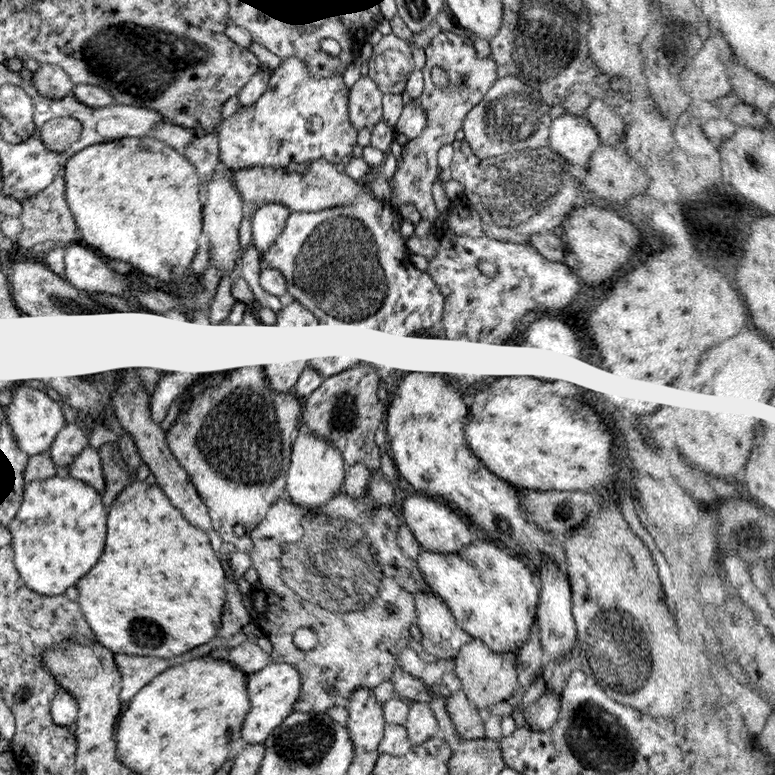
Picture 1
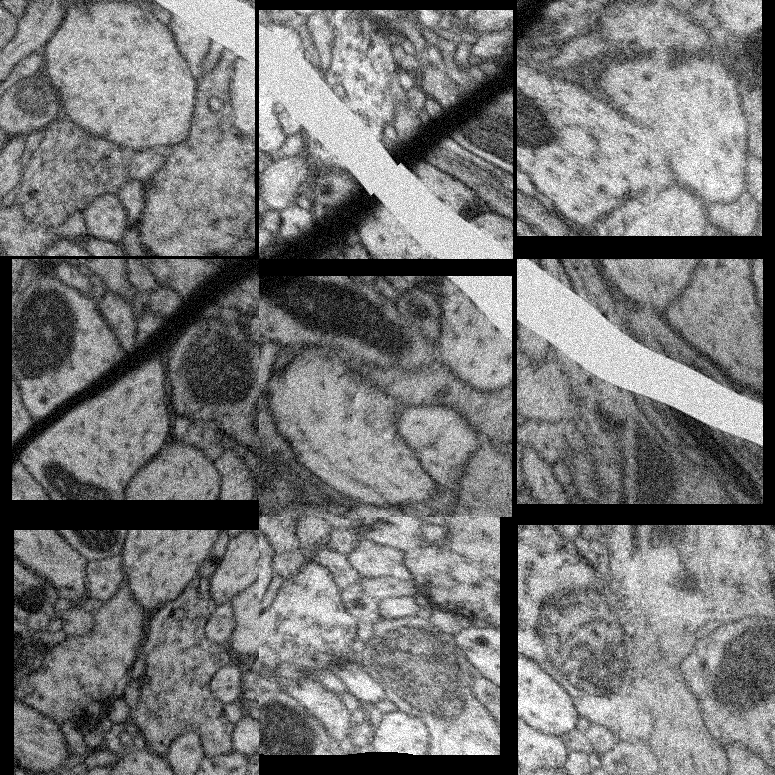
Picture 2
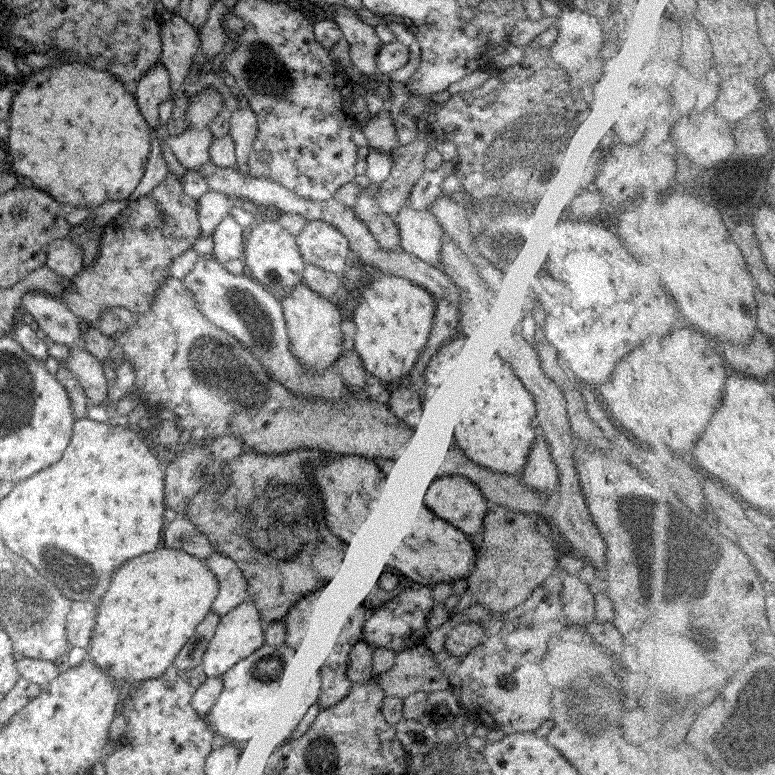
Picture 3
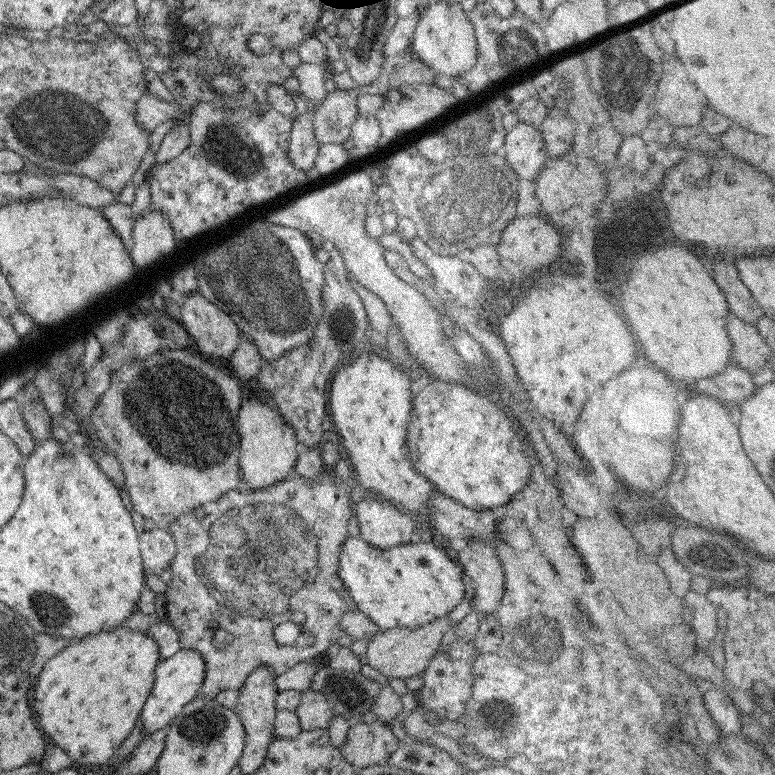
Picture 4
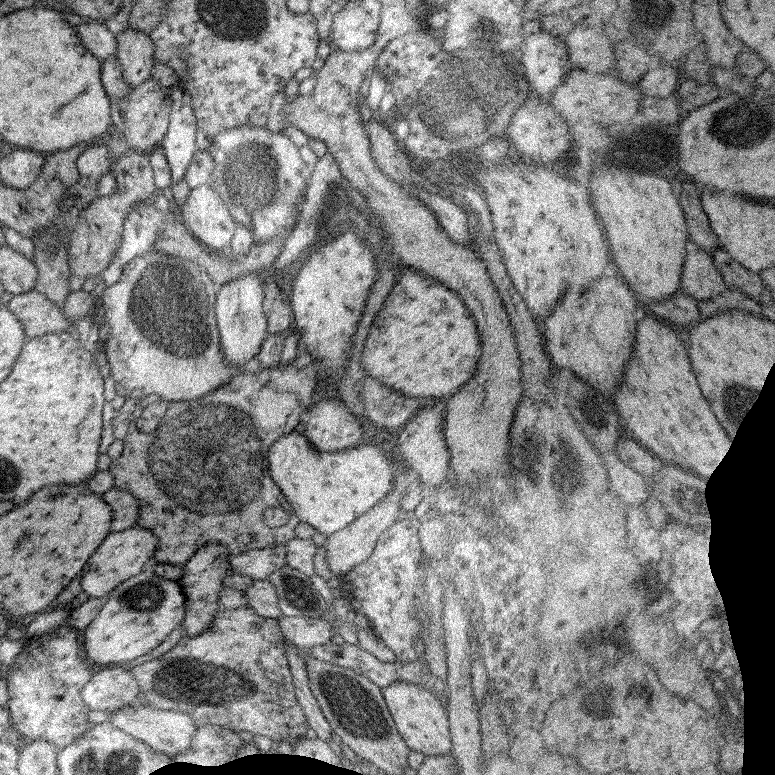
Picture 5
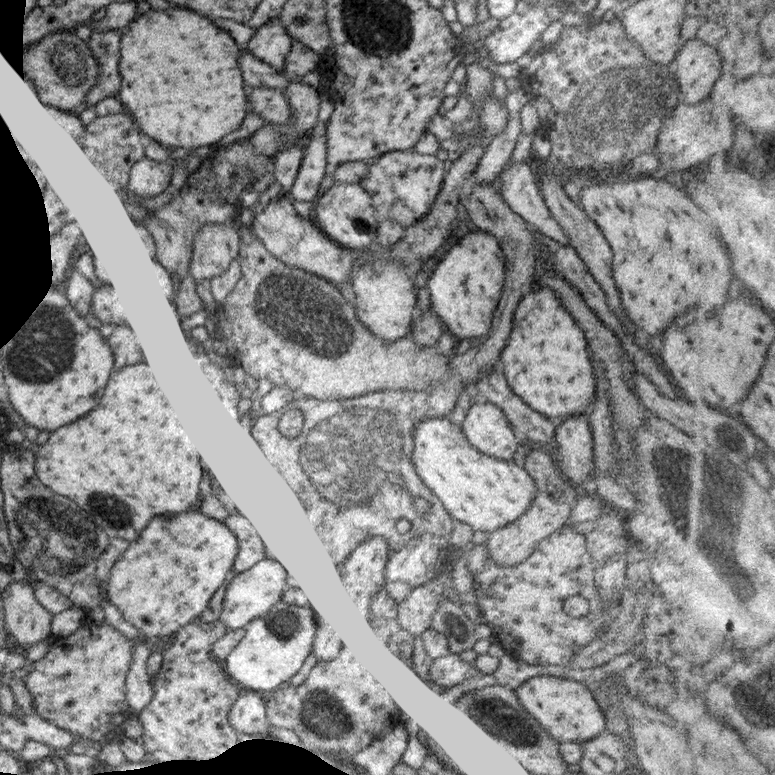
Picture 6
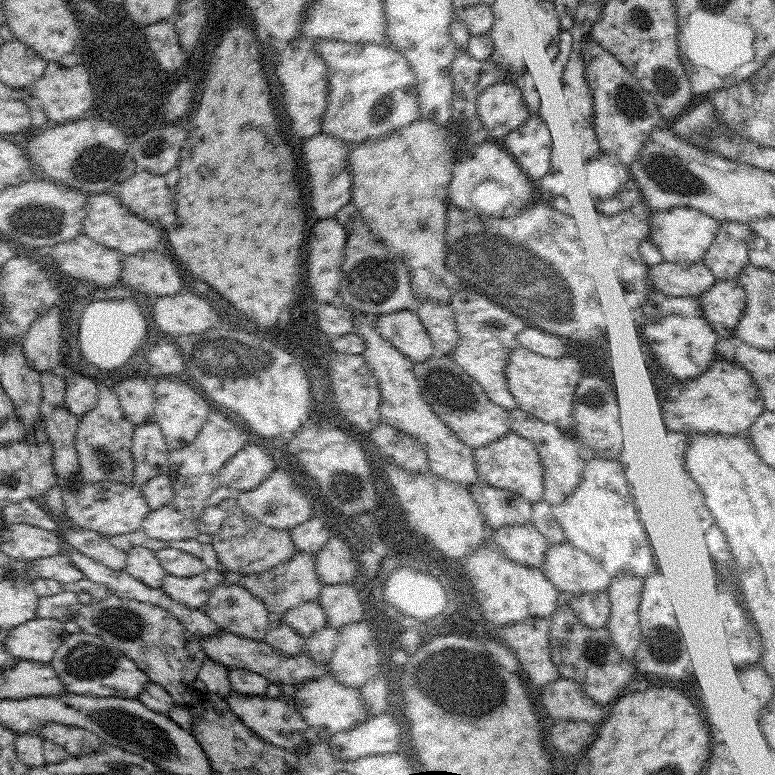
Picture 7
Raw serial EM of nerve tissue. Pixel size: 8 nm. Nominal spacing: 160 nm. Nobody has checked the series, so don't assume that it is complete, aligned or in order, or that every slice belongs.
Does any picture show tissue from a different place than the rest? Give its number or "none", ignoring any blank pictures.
7

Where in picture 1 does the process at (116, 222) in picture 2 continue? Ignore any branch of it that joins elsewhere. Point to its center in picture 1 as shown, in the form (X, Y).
(83, 271)

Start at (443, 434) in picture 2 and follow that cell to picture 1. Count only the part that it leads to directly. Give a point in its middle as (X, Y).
(433, 526)

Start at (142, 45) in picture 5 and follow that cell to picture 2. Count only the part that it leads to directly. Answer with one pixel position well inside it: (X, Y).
(191, 34)

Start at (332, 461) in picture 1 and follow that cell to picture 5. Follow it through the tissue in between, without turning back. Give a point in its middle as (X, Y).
(238, 310)

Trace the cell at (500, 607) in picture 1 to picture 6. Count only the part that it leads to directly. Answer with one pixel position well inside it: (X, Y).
(477, 490)

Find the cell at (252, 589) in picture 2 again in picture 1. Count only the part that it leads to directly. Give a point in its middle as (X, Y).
(308, 756)

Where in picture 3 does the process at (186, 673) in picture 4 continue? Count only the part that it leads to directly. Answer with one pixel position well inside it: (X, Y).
(239, 634)

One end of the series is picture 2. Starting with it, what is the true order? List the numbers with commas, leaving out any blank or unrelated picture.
2, 3, 6, 5, 4, 1

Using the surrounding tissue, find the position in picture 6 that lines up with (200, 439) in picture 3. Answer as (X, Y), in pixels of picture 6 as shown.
(277, 369)

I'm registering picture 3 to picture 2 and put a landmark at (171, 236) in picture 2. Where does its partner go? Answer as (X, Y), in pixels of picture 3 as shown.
(130, 273)

